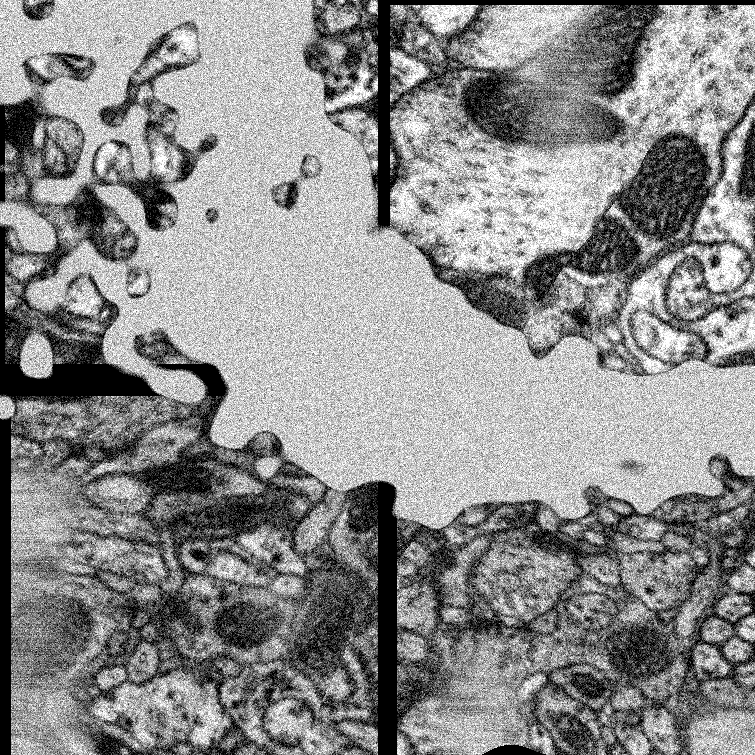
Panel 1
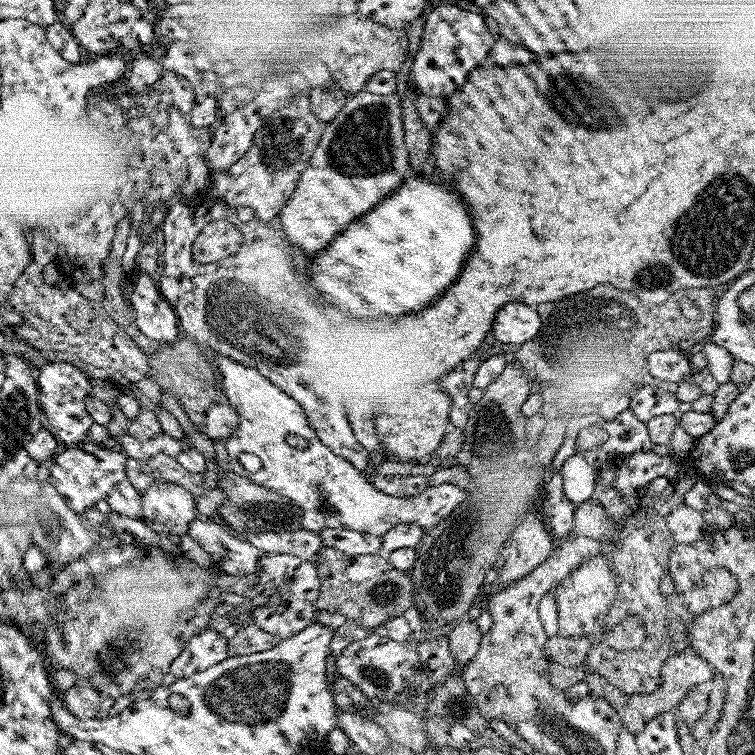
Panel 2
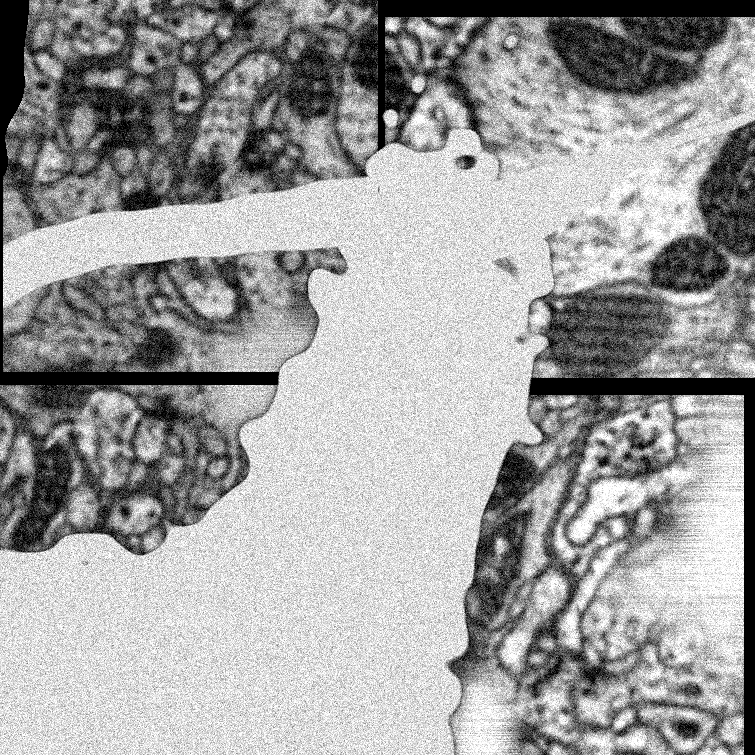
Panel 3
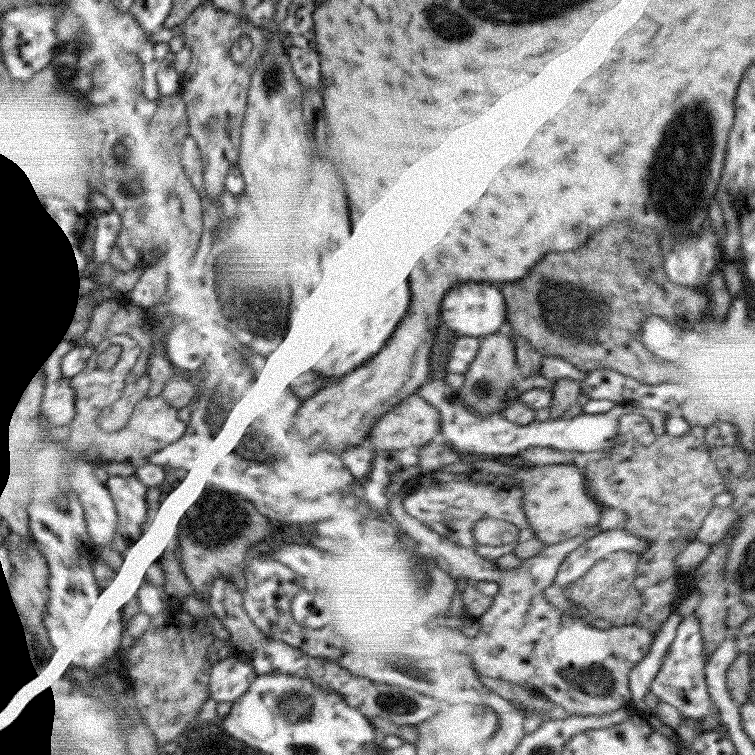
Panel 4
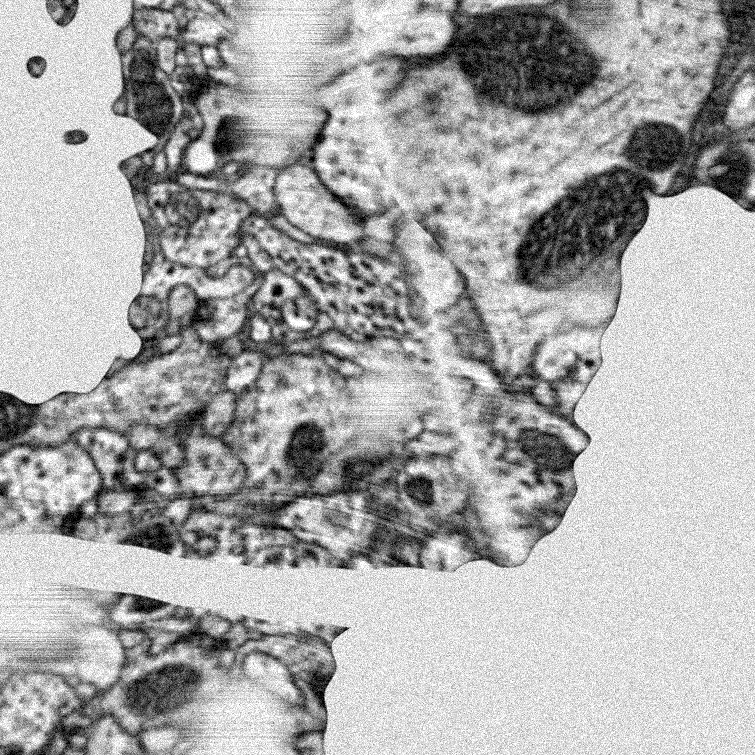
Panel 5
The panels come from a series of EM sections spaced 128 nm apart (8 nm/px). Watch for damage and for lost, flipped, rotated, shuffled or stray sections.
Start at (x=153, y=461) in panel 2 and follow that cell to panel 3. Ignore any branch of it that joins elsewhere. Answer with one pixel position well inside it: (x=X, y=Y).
(x=65, y=362)

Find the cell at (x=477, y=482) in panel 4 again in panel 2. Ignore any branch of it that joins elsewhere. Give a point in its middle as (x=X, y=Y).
(x=335, y=495)

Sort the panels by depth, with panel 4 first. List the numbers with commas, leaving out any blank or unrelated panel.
4, 2, 3, 1, 5

